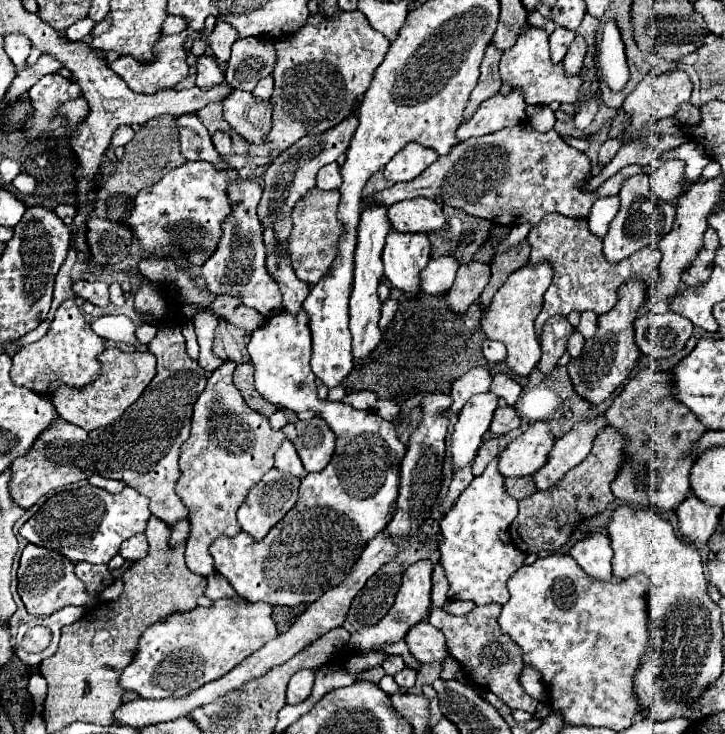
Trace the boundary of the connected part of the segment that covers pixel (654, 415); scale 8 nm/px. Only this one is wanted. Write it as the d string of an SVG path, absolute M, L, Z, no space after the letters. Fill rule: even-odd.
M665 371L637 373L605 413L607 423L629 437L629 445L625 447L629 457L617 481L611 483L613 495L623 503L641 503L661 513L675 511L685 501L689 493L689 471L693 467L689 451L707 431L685 405L677 405L673 389L669 389L669 379Z

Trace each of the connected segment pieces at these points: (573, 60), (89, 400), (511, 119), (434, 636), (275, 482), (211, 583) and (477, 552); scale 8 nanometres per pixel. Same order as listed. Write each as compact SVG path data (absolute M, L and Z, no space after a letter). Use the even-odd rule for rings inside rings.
M575 37L575 41L571 43L565 59L563 59L563 69L567 75L577 75L583 67L583 59L585 59L585 53L587 53L587 43L583 37Z
M107 347L101 355L99 361L103 365L101 375L95 379L85 389L71 389L71 387L61 387L49 401L55 405L57 413L61 419L85 429L85 431L95 431L99 427L105 427L113 423L121 413L141 397L145 387L151 383L155 377L155 357L149 351L123 351L119 347Z
M513 89L507 97L497 93L481 103L477 113L457 129L456 137L461 142L471 137L495 133L505 127L519 125L527 119L525 107L527 105L523 101L523 95L517 89Z
M427 621L409 629L405 643L409 645L411 655L419 663L429 665L443 665L445 657L451 657L449 647L445 645L445 637Z
M271 469L269 473L265 473L263 479L249 491L247 499L243 501L243 505L237 511L237 519L239 519L241 529L245 533L249 533L255 541L261 541L269 533L269 529L273 525L277 525L285 517L285 513L295 505L297 489L299 489L299 479L297 477L281 473L277 469Z
M213 573L213 575L207 577L207 591L205 591L205 595L207 595L209 599L213 599L213 601L229 597L229 599L233 599L233 601L247 602L246 599L237 595L233 587L225 581L225 577L221 577L221 573Z
M499 457L487 465L483 475L471 481L471 485L459 495L455 505L441 521L443 543L439 545L439 553L441 565L451 583L449 599L471 599L477 605L503 605L509 601L505 581L525 561L525 555L519 549L499 541L499 531L507 529L517 517L517 499L509 497L505 489L505 477L501 477L497 461Z

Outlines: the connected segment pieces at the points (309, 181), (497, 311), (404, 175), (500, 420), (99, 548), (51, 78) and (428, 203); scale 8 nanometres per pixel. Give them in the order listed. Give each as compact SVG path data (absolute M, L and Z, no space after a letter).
M353 111L353 113L349 113L349 117L345 117L345 121L341 121L341 125L335 125L335 129L303 137L297 143L293 143L289 149L285 149L285 151L281 151L279 155L273 157L273 161L271 161L269 169L265 171L265 177L263 177L265 189L263 189L263 197L259 201L259 219L261 219L263 225L271 227L277 233L277 239L283 245L283 249L285 249L287 235L289 235L289 231L293 227L293 223L291 223L293 205L307 191L311 191L315 187L317 171L323 165L337 161L337 157L347 151L347 147L351 143L351 137L353 137L353 133L357 129L357 121L359 121L357 111Z
M539 263L539 265L525 265L523 269L517 269L515 273L509 275L505 285L495 293L487 313L483 315L481 329L489 339L497 339L505 343L507 347L507 367L513 369L517 375L527 377L539 363L541 357L541 347L539 339L533 331L533 321L541 311L543 305L543 293L551 285L553 269L549 263Z
M409 143L401 153L397 153L397 159L391 159L385 165L385 179L399 183L399 181L411 181L419 173L423 173L433 161L437 159L437 153L433 149L425 149L419 143Z
M499 407L495 413L495 419L489 427L495 436L501 437L513 429L517 429L521 425L521 417L515 413L513 407Z
M85 485L73 491L61 491L49 497L41 509L27 523L21 525L19 535L33 545L49 547L63 553L69 561L87 563L109 563L117 555L119 545L145 531L149 521L147 499L133 487L125 487L121 493L113 495L99 487Z
M59 73L45 75L29 89L29 99L33 103L33 113L25 123L25 135L29 141L37 139L41 131L57 129L65 121L57 115L57 107L67 99L75 99L81 95L81 89L75 81L61 77Z
M409 199L389 207L389 221L401 233L431 233L445 225L445 215L431 199Z

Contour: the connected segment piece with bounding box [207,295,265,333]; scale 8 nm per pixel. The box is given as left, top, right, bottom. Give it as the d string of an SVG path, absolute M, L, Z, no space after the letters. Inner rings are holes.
M219 295L215 297L215 301L207 307L207 311L211 311L213 315L217 315L219 319L239 327L239 329L245 329L245 331L255 331L261 321L265 321L265 315L257 313L255 309L249 309L241 303L239 297L233 297L233 295Z

